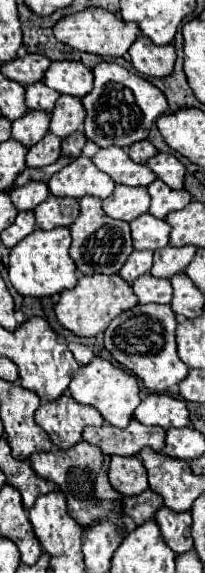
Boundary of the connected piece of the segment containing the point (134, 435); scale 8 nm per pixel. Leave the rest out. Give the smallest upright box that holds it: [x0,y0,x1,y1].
[82,420,166,456]

